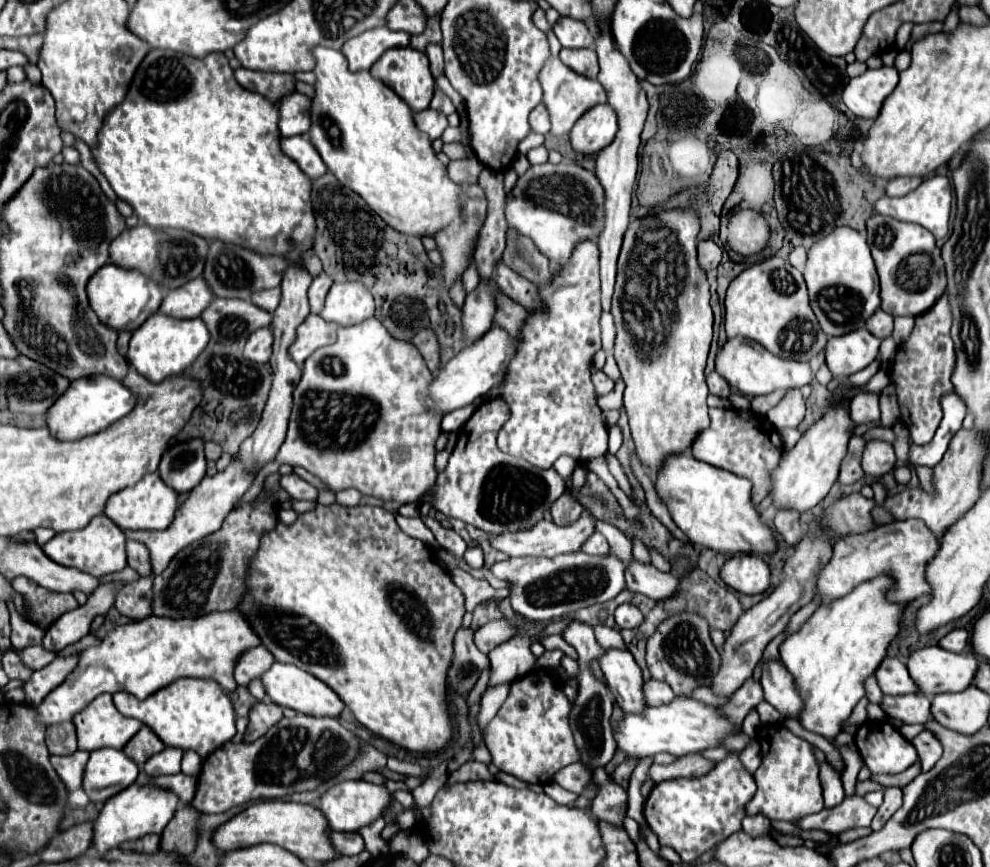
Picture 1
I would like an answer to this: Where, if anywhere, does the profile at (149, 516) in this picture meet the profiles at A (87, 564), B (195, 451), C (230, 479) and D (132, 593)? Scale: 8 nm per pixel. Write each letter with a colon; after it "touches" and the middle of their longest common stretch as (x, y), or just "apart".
A: touches (113, 521)
B: touches (167, 484)
C: touches (156, 529)
D: apart

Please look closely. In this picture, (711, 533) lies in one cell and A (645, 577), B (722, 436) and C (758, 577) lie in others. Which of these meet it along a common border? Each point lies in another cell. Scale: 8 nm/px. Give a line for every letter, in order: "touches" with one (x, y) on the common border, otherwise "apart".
A: apart
B: touches (727, 471)
C: touches (747, 553)

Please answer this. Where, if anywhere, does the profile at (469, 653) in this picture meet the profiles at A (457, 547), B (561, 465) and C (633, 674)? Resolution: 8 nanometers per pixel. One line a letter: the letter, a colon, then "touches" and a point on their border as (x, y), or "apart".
A: apart
B: apart
C: apart

